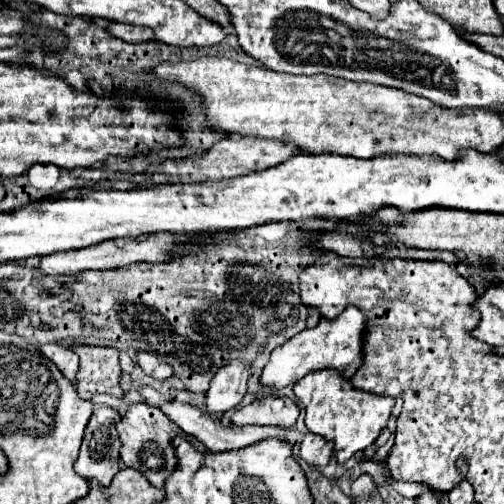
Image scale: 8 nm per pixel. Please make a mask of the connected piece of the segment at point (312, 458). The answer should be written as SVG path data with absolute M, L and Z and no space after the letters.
M309 432L301 444L301 458L311 466L327 466L331 458L331 442Z

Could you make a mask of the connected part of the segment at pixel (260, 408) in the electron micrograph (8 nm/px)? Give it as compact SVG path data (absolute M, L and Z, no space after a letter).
M263 396L247 406L241 406L233 412L231 422L241 424L257 424L257 426L281 426L289 428L295 424L299 416L299 408L295 400L289 396Z

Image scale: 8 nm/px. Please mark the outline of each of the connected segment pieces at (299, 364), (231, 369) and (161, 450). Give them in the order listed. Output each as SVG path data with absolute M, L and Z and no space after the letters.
M349 306L347 310L343 310L337 318L331 318L331 320L321 318L315 328L299 332L295 338L287 340L283 346L273 350L271 360L263 370L261 386L271 390L273 388L281 390L289 384L295 384L301 376L323 370L323 368L337 368L343 372L345 378L351 378L363 362L365 328L367 328L367 316L355 306Z
M233 360L225 364L211 380L207 390L207 412L223 414L237 404L247 394L247 380L249 380L249 364L241 360Z
M131 404L129 410L125 412L125 416L119 422L115 422L115 428L117 428L119 440L121 440L121 452L119 452L121 460L129 468L143 472L145 478L155 488L163 488L165 478L177 466L177 456L173 452L171 440L173 440L173 436L179 436L181 430L175 428L175 424L169 422L169 418L165 418L165 414L161 414L161 410L151 410L151 406L145 406L145 404Z

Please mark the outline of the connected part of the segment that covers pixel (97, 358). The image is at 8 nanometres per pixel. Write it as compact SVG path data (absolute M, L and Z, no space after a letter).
M75 344L73 350L79 354L81 360L75 382L81 398L91 400L93 394L101 394L101 392L123 398L123 390L119 386L121 366L115 348Z

